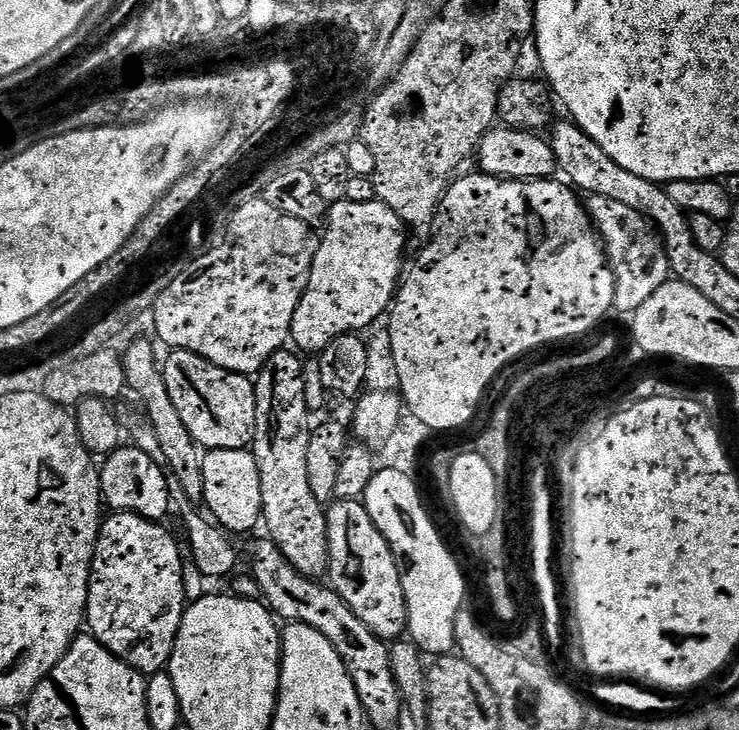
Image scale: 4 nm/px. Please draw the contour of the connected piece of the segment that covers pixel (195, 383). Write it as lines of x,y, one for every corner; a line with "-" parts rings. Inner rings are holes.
172,350
167,355
168,357
163,357
162,360
162,371
166,390
170,390
170,402
174,402
174,410
178,410
186,430
190,430
190,434
196,439
201,449
247,449
252,443
252,435
256,432
255,383
242,374
214,366
209,360
193,352

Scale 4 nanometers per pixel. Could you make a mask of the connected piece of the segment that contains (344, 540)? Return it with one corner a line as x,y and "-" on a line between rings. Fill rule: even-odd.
336,500
327,514
330,587
381,640
392,642
403,637
408,627
406,598
400,581
400,566
386,538
382,538
360,500

